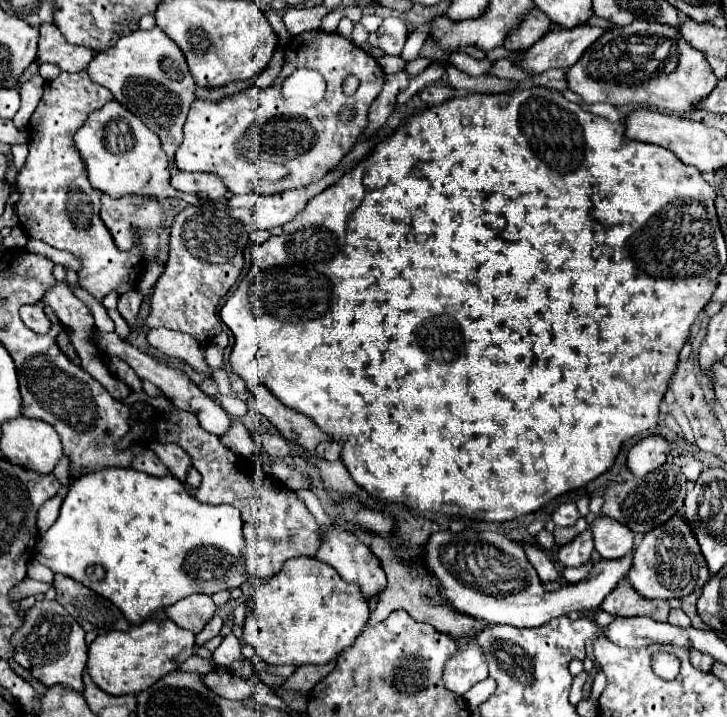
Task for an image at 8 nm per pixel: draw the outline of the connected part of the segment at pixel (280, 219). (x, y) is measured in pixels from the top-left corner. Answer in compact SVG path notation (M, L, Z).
M334 171L334 173L326 173L320 181L296 189L296 191L286 191L280 195L272 195L272 197L260 197L258 203L254 205L256 211L256 219L254 219L254 227L256 229L272 229L272 227L280 227L288 221L292 221L304 207L306 203L316 197L318 193L322 193L324 189L328 189L332 183L336 183L340 179L342 171Z

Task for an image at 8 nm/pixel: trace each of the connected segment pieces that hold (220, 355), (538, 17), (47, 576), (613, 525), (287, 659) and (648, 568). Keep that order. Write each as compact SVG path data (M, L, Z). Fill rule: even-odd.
M206 347L206 363L212 369L222 369L224 367L224 351L220 347Z
M532 9L532 11L526 15L526 19L522 21L522 25L508 35L508 39L504 41L504 47L506 47L508 51L520 51L520 49L524 51L526 47L530 47L530 45L534 45L538 39L542 39L544 33L550 31L550 25L552 25L552 23L550 23L550 19L546 17L546 13L542 13L540 9Z
M32 560L28 563L27 576L39 582L48 583L51 585L54 581L54 574L52 573L52 571L36 560Z
M596 517L590 531L594 535L594 549L602 559L618 559L634 549L634 533L610 517Z
M312 557L288 559L278 575L262 581L252 593L244 639L272 665L324 665L364 631L368 615L368 601L358 595L358 587L342 581L330 565Z
M680 511L674 515L674 519L670 519L670 523L662 523L662 527L654 527L650 535L640 537L640 543L634 549L628 579L632 587L646 599L682 599L706 585L710 579L706 559L698 547L690 523Z

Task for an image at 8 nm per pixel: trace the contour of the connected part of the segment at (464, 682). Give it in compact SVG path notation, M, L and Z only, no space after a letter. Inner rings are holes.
M466 641L458 645L454 657L446 661L444 667L444 687L456 695L464 695L472 685L488 677L488 665L482 647L476 641Z

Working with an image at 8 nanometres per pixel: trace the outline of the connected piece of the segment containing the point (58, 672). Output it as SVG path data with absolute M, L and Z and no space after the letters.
M36 601L24 617L24 625L10 639L14 647L14 659L28 669L46 687L66 685L82 693L82 673L86 669L88 647L84 643L84 629L58 601Z

